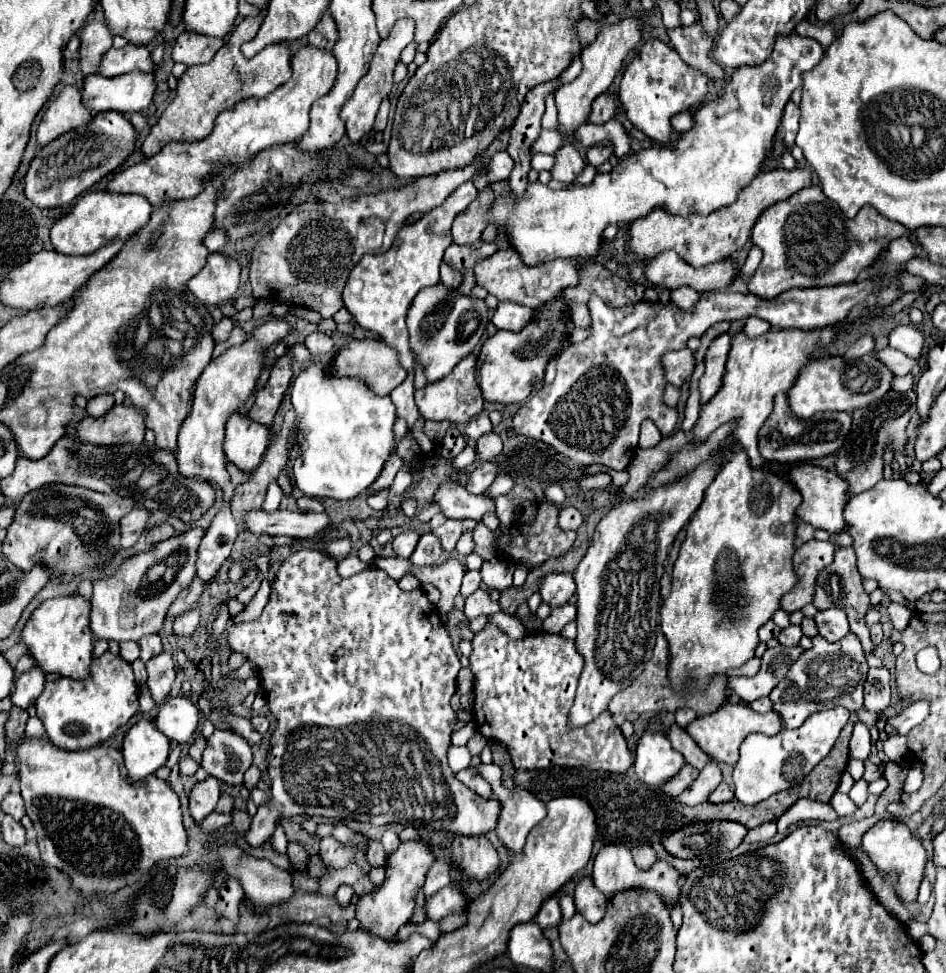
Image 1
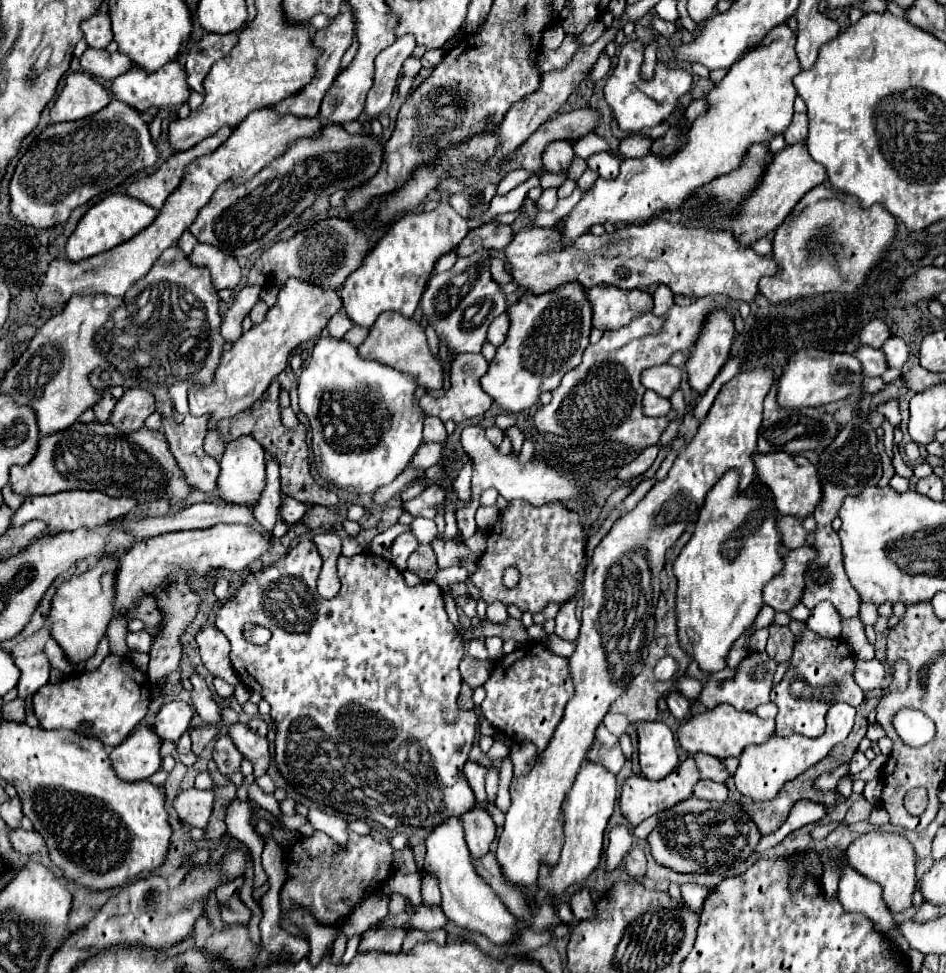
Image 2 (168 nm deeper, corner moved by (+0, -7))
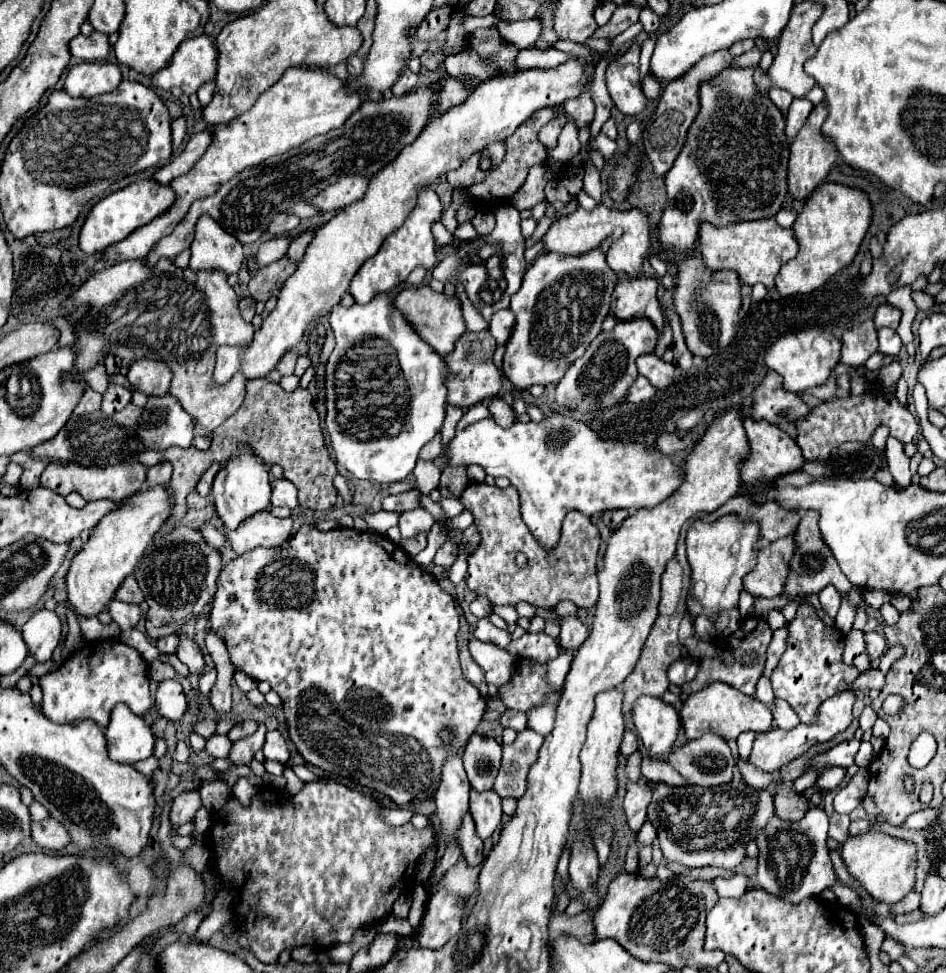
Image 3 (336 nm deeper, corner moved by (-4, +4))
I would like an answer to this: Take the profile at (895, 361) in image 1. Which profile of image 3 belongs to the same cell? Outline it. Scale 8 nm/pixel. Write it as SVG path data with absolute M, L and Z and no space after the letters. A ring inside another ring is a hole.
M873 320L861 322L857 328L851 328L841 338L841 364L863 366L865 360L877 352L877 330Z

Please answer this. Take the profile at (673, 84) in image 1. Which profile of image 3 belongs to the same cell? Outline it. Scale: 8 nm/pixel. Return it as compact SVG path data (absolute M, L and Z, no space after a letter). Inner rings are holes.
M631 44L631 48L607 62L607 90L611 94L613 104L621 114L635 116L647 106L647 98L639 86L639 46Z

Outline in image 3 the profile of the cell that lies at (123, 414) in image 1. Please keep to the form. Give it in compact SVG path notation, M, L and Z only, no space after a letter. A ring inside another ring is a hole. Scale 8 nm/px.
M141 358L133 362L127 374L129 382L135 386L135 390L145 392L147 396L165 396L173 378L173 372L169 372L167 364L161 364L161 360L149 360Z

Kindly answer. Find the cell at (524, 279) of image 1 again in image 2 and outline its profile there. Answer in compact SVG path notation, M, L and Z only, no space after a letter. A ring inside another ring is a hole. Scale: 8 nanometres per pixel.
M665 219L617 227L613 233L601 237L587 233L571 245L561 245L555 229L525 227L525 231L513 237L503 253L511 265L511 281L533 295L557 291L557 287L565 283L581 283L585 289L615 285L627 291L665 283L675 295L723 295L733 301L753 301L757 295L757 281L777 271L771 255L761 257L753 253L753 249L737 245L729 231L673 225Z

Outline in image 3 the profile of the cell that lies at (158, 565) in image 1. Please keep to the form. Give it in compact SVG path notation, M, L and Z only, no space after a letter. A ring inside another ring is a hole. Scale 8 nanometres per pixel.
M259 512L245 520L237 530L221 528L221 532L231 540L233 552L243 554L257 546L265 548L277 548L279 544L285 544L291 538L293 520L291 518L275 518L269 512Z

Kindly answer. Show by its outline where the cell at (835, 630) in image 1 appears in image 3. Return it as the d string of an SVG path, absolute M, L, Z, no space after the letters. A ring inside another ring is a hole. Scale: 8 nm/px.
M825 586L821 592L819 592L819 602L821 602L821 608L831 616L835 618L837 616L837 610L841 606L841 594L833 588L833 586Z

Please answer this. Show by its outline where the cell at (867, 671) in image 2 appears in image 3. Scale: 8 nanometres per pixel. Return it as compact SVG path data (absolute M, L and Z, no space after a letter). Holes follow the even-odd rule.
M865 632L865 644L867 644L867 652L871 656L871 662L877 662L887 650L887 640L879 632Z

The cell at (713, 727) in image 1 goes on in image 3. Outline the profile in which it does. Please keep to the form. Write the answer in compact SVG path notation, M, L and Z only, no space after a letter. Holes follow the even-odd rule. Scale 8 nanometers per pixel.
M713 682L707 688L693 692L681 706L681 722L685 728L685 736L689 740L701 738L707 732L719 734L725 740L735 740L741 732L753 730L753 732L767 732L773 726L773 716L771 710L761 704L757 698L745 696L743 692L735 690L733 686L727 686L723 682Z

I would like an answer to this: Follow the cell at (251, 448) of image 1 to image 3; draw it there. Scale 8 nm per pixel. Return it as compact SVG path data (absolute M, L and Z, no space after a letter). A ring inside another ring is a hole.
M241 448L237 456L233 456L227 464L227 468L219 470L215 482L213 482L213 502L219 518L223 520L223 526L233 530L239 528L243 520L249 516L263 512L271 504L271 484L269 484L269 470L263 464L261 458L257 458L251 450Z

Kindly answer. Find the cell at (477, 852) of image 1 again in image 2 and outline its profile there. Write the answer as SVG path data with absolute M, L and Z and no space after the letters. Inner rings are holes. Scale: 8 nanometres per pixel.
M477 807L461 817L465 839L471 851L471 857L481 857L489 853L489 845L495 839L495 825L483 807Z

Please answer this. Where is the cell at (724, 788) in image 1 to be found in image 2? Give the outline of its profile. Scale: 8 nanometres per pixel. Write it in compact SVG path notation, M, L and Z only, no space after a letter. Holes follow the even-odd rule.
M699 779L693 795L697 799L705 799L705 801L713 801L713 803L725 803L727 799L727 785L725 783L715 783L711 779Z

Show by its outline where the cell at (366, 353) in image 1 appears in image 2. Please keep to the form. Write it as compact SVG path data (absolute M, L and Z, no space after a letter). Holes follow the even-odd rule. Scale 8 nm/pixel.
M393 311L381 313L377 317L377 321L373 323L367 339L363 341L363 345L359 345L357 351L359 351L361 357L377 359L379 363L385 363L387 367L411 373L413 379L417 379L419 387L427 387L427 389L433 389L433 391L439 391L443 387L441 365L439 365L437 359L433 359L433 355L429 351L423 327L419 323L415 323L413 319L405 319L399 313L393 313Z

